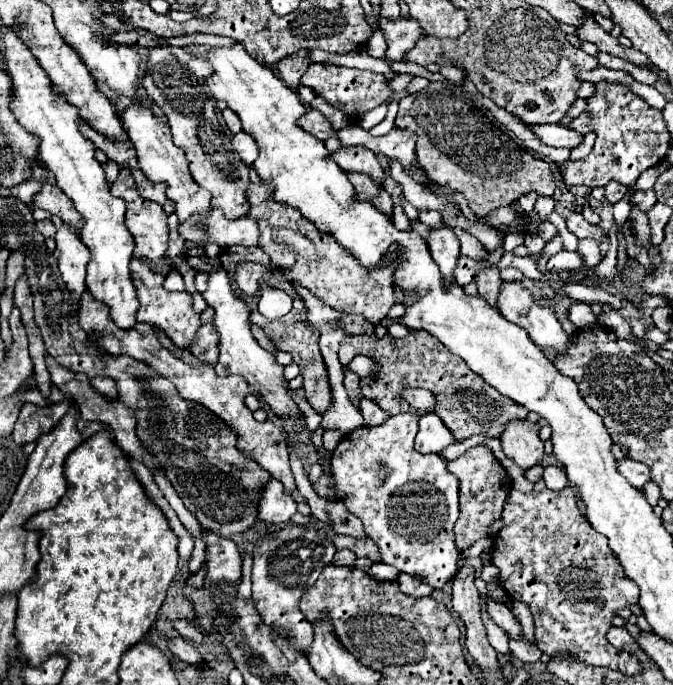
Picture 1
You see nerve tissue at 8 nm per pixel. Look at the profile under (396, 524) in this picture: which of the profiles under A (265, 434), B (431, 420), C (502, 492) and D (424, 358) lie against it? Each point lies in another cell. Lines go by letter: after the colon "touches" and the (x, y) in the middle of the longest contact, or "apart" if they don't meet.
A: apart
B: touches (414, 442)
C: touches (458, 504)
D: touches (399, 412)

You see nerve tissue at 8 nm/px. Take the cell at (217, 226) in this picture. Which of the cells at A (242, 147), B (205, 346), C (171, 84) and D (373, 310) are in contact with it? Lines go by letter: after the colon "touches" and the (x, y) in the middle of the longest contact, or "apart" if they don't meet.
A: apart
B: apart
C: touches (226, 215)
D: touches (257, 227)

